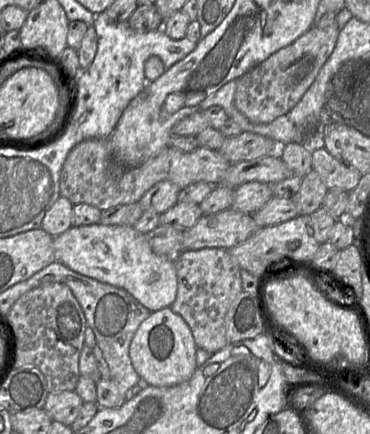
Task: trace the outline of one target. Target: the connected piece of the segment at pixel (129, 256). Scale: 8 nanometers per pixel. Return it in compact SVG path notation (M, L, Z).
M72 226L53 237L53 246L56 261L81 275L125 289L151 313L171 307L176 299L178 280L173 258L156 254L145 234L132 226Z

